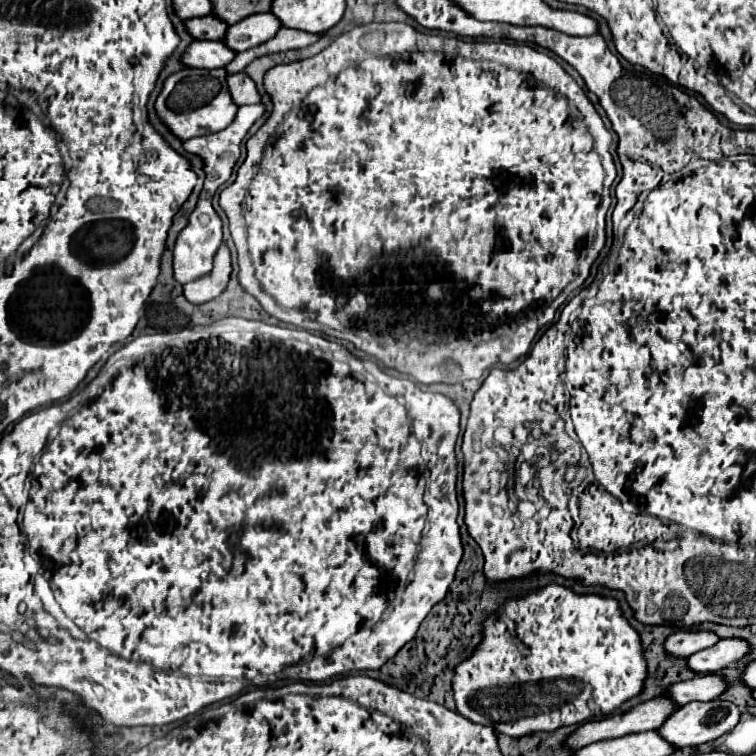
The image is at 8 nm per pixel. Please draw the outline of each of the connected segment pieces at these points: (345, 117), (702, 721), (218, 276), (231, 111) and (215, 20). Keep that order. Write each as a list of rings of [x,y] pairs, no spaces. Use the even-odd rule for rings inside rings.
[[[369,23],[369,25],[353,27],[351,31],[339,35],[327,49],[323,49],[315,57],[285,63],[285,65],[275,65],[265,73],[265,91],[273,99],[273,111],[263,123],[263,127],[255,133],[255,139],[251,137],[247,141],[247,159],[239,167],[237,179],[233,181],[233,185],[221,191],[219,205],[229,217],[229,231],[239,253],[239,283],[247,293],[251,293],[261,303],[261,307],[269,315],[285,323],[291,323],[307,331],[317,329],[325,335],[345,339],[353,343],[357,349],[377,357],[383,365],[393,367],[401,373],[407,373],[425,385],[481,379],[483,371],[487,371],[491,365],[497,365],[497,363],[509,365],[511,361],[523,357],[529,351],[529,345],[537,335],[537,331],[553,321],[555,311],[559,309],[566,295],[562,294],[559,298],[563,289],[571,281],[574,285],[572,291],[575,287],[579,288],[583,285],[590,275],[593,262],[605,246],[605,219],[611,205],[610,188],[617,175],[613,157],[609,153],[613,137],[605,129],[601,117],[597,115],[583,87],[579,87],[577,81],[555,59],[533,49],[531,45],[517,45],[517,43],[503,43],[503,41],[501,43],[465,41],[461,37],[449,37],[449,35],[427,35],[427,33],[419,33],[415,27],[407,23]]]
[[[715,699],[715,701],[707,701],[707,703],[701,703],[701,701],[693,701],[693,703],[687,703],[685,707],[681,707],[679,711],[675,711],[661,727],[661,735],[665,735],[665,739],[669,739],[669,743],[673,743],[675,747],[697,747],[701,743],[709,743],[709,741],[715,741],[719,739],[721,735],[725,735],[727,731],[731,731],[737,723],[739,723],[739,707],[729,703],[729,701],[721,701],[721,699]]]
[[[221,245],[219,251],[217,251],[217,255],[215,255],[213,271],[209,275],[205,275],[203,279],[187,283],[183,287],[183,295],[187,297],[187,301],[191,301],[195,305],[207,303],[207,301],[219,297],[227,289],[229,277],[231,277],[229,249],[227,249],[227,245]]]
[[[185,67],[173,75],[169,75],[163,83],[163,91],[157,97],[157,113],[165,121],[165,125],[183,141],[199,135],[209,135],[223,131],[229,127],[239,111],[227,87],[227,71],[225,69],[195,69]]]
[[[205,15],[205,17],[195,17],[185,21],[187,31],[195,37],[195,39],[209,39],[209,41],[221,41],[229,29],[229,25],[219,19],[217,15]]]

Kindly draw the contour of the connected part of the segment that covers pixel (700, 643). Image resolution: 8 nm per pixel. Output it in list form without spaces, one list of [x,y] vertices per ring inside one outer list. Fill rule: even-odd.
[[[679,629],[665,641],[667,651],[677,657],[689,657],[701,649],[707,649],[719,641],[715,631],[709,629]]]

